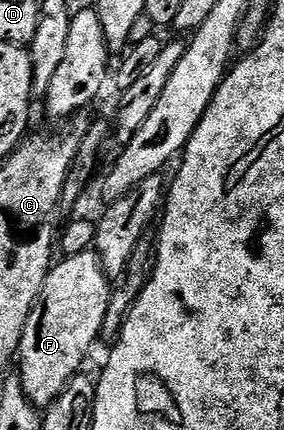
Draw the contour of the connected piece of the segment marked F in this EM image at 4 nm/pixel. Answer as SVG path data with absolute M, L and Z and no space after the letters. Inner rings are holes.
M97 253L72 254L63 256L61 260L51 268L32 307L32 315L28 315L24 339L20 339L16 358L17 380L22 383L24 395L28 395L39 411L48 408L70 385L70 380L83 372L85 365L82 364L94 340L102 337L104 319L110 306L112 282L104 275Z

